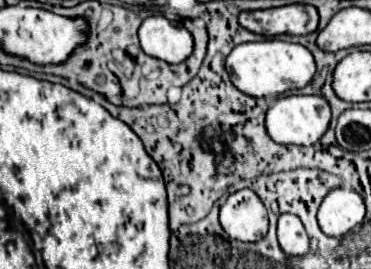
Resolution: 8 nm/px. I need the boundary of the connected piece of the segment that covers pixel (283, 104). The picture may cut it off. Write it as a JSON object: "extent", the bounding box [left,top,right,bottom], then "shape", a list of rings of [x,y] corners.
{"extent":[266,96,330,144],"shape":[[[284,96],[278,98],[266,112],[268,136],[278,144],[316,144],[330,124],[330,106],[320,96]]]}

